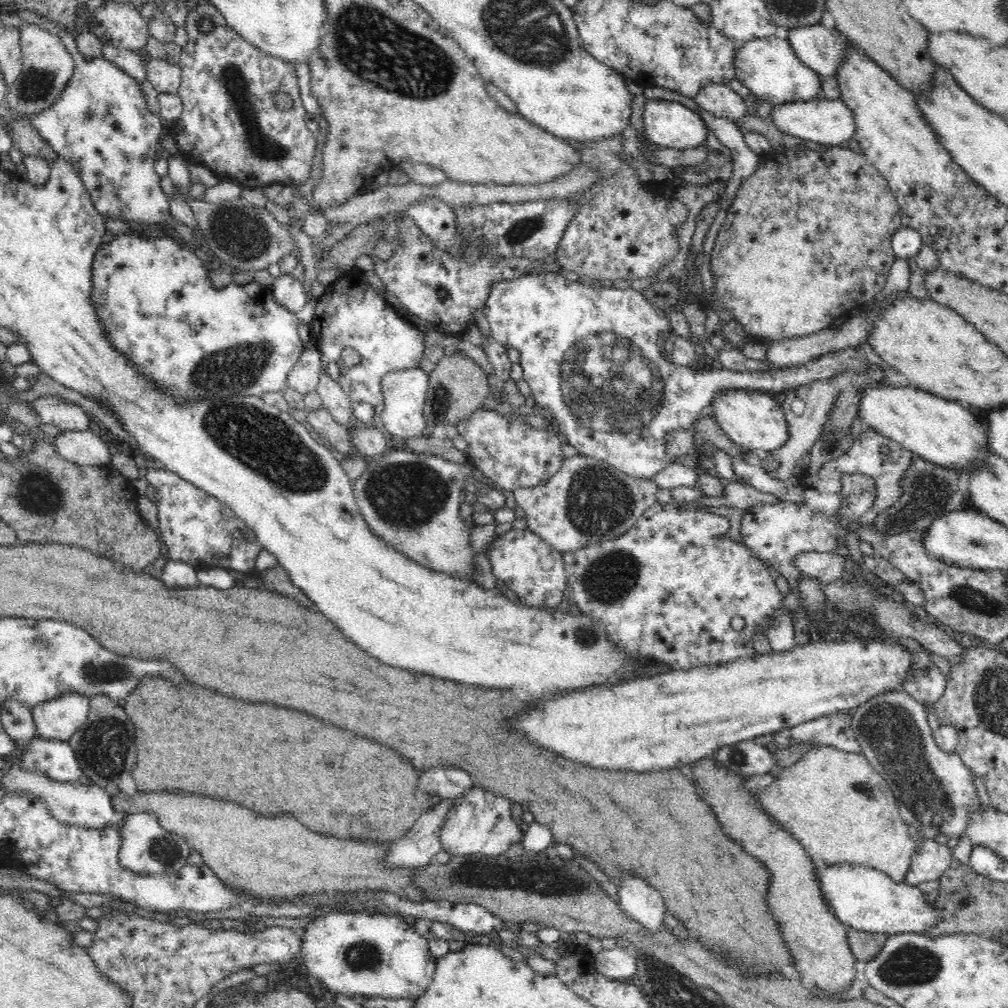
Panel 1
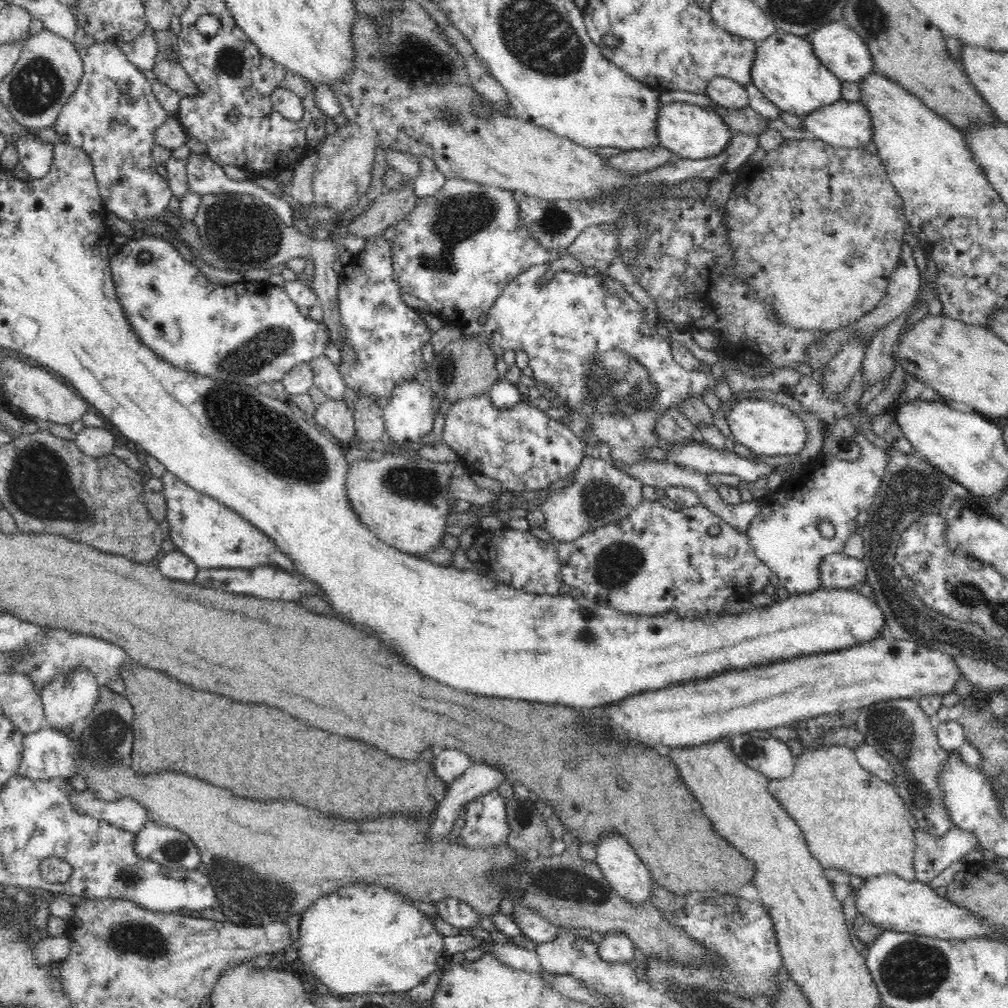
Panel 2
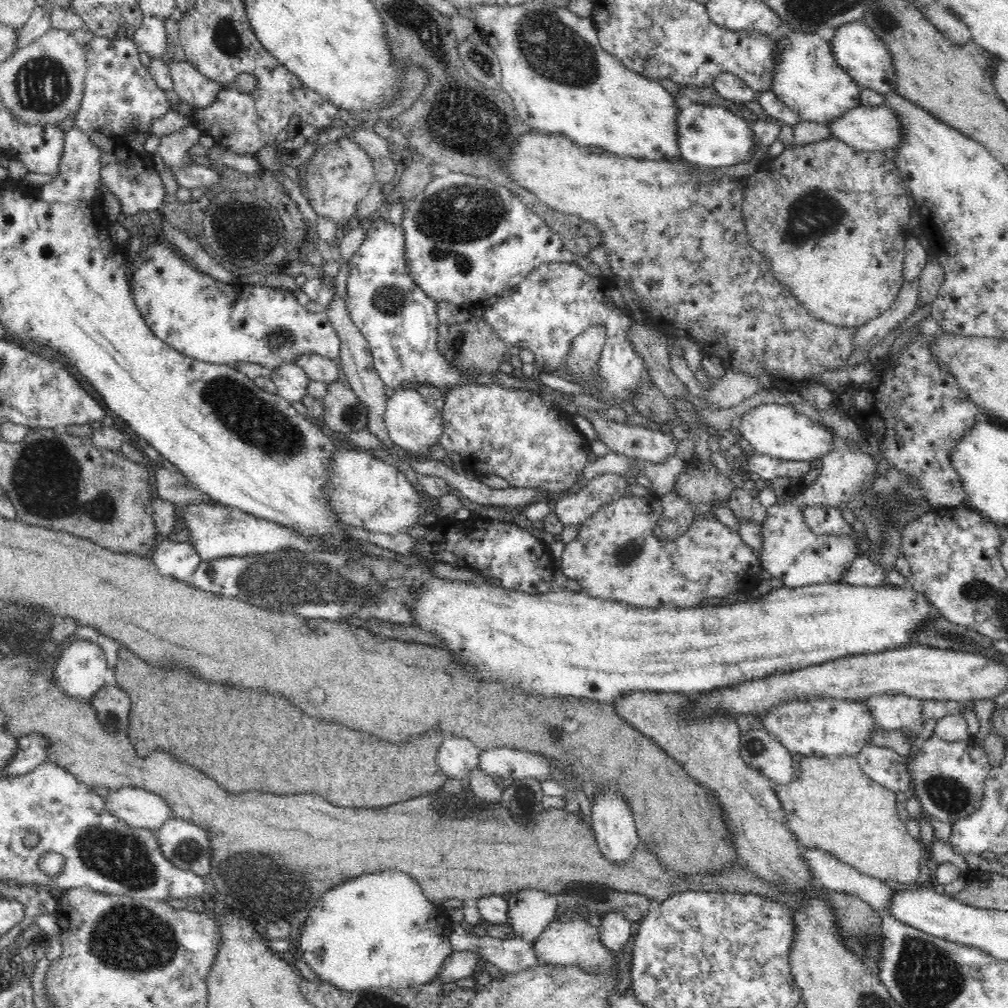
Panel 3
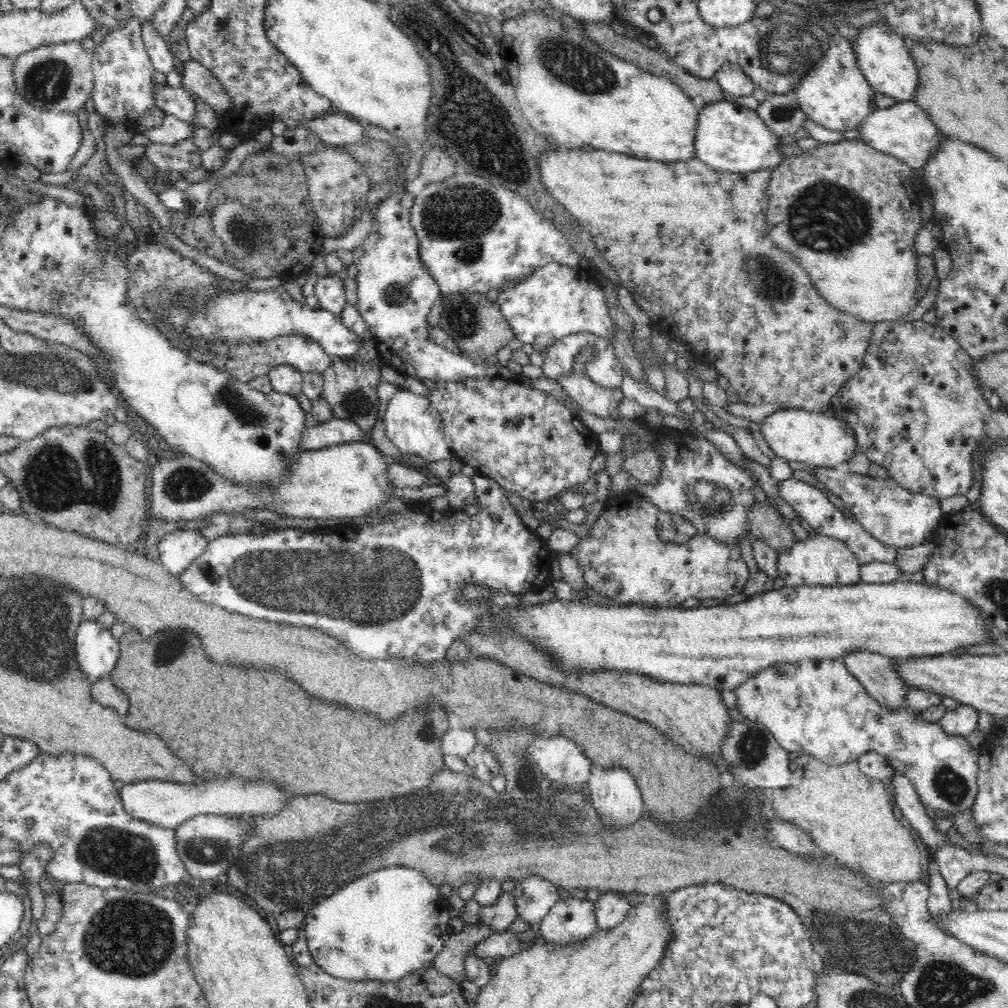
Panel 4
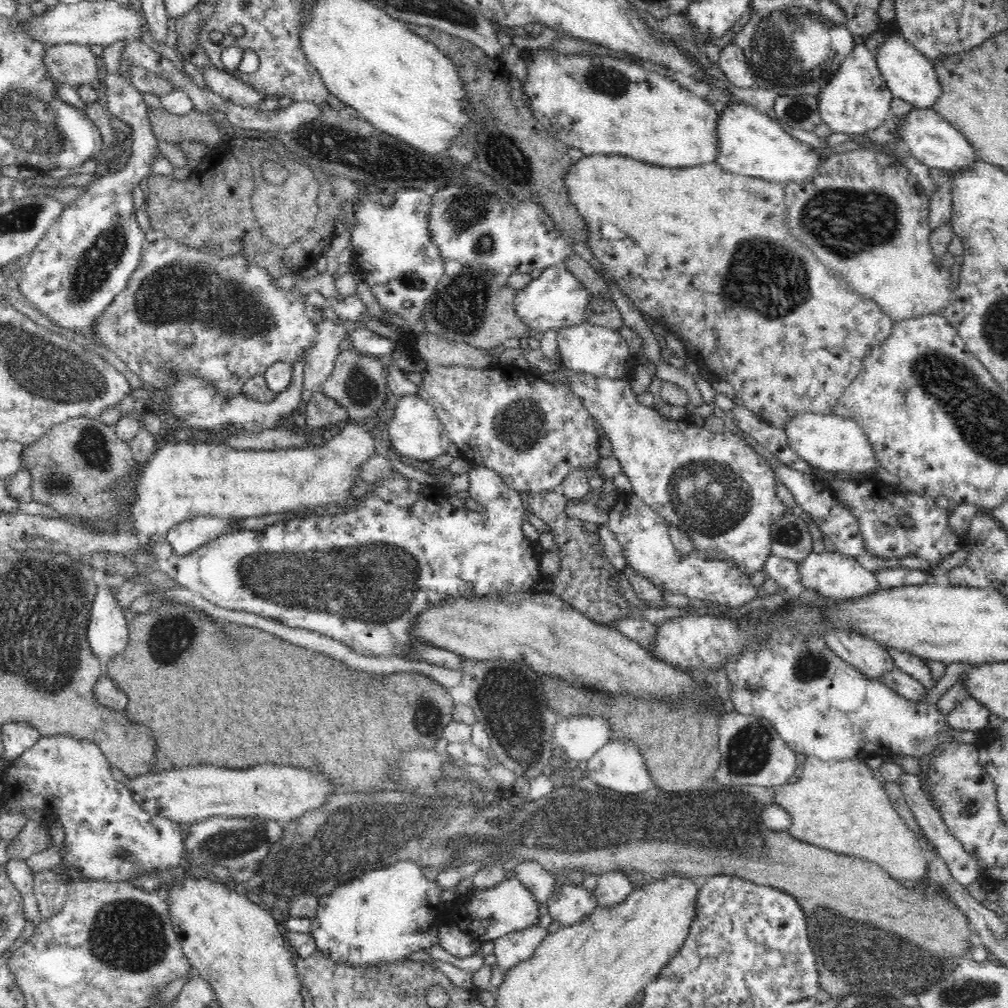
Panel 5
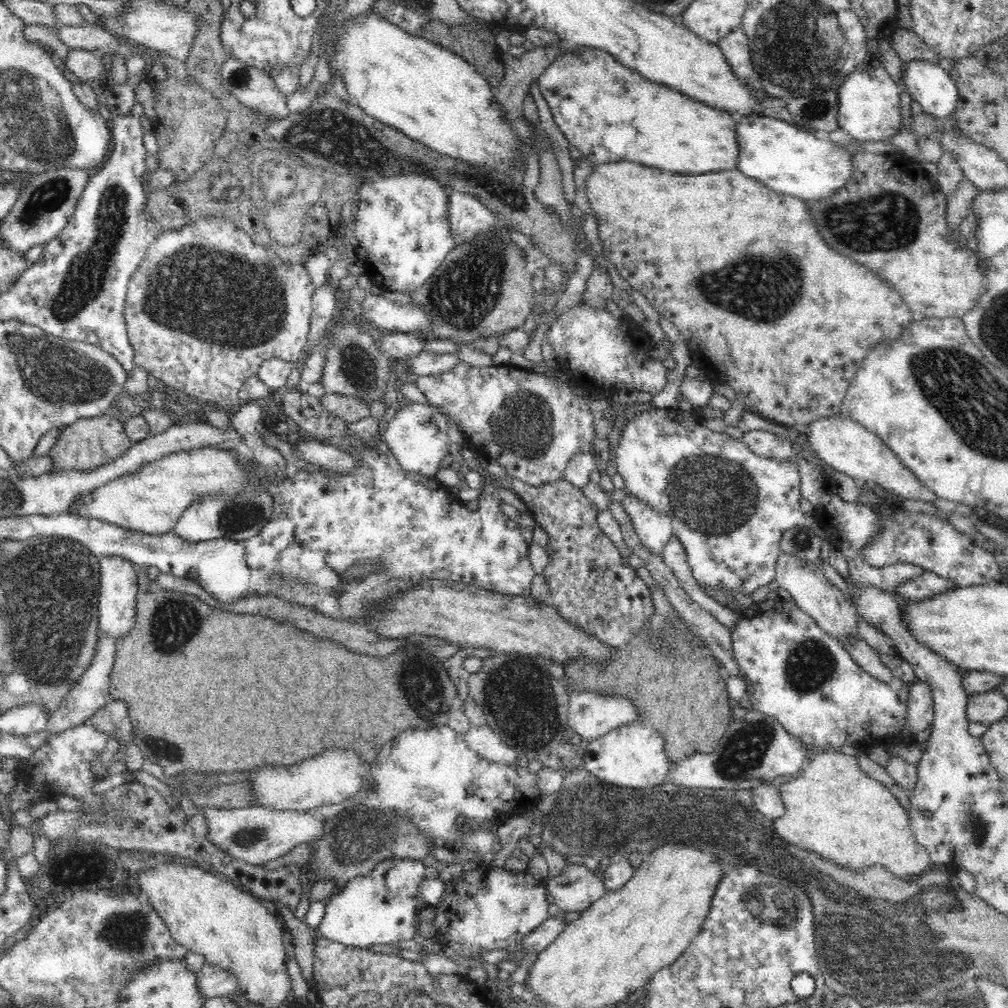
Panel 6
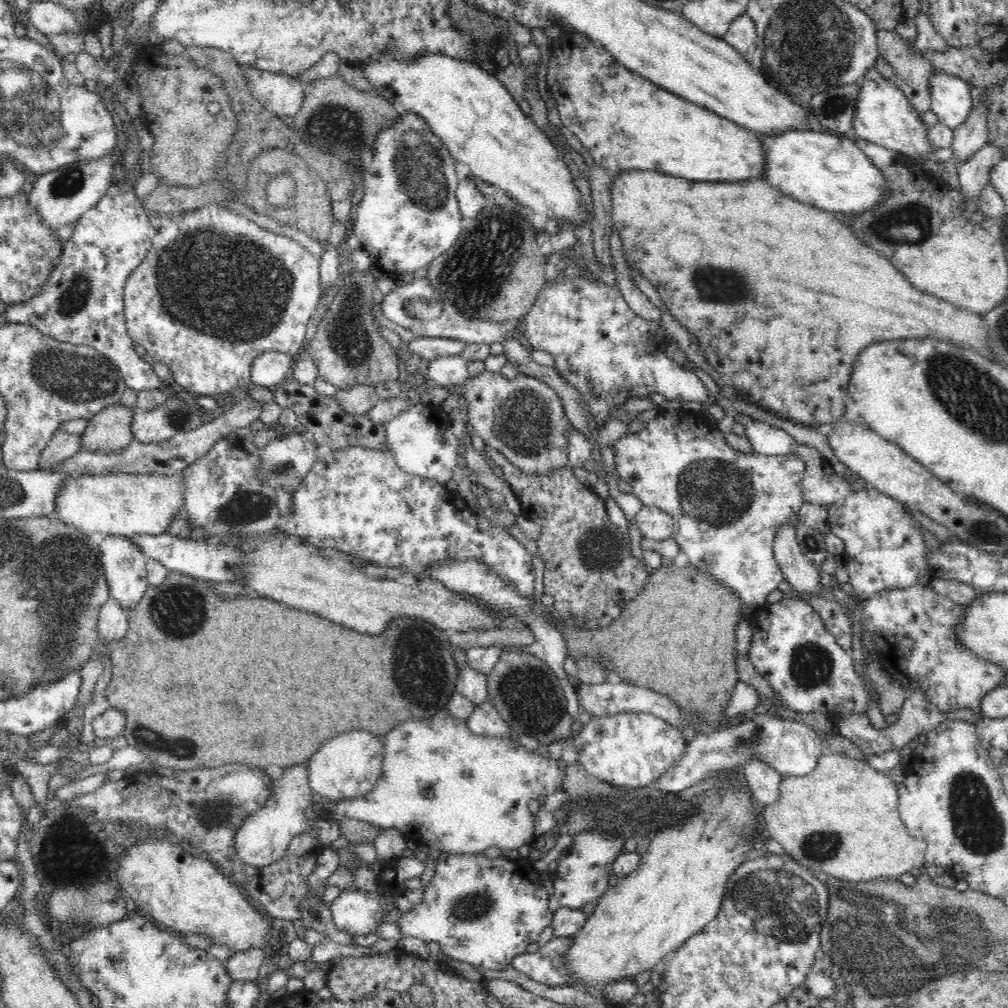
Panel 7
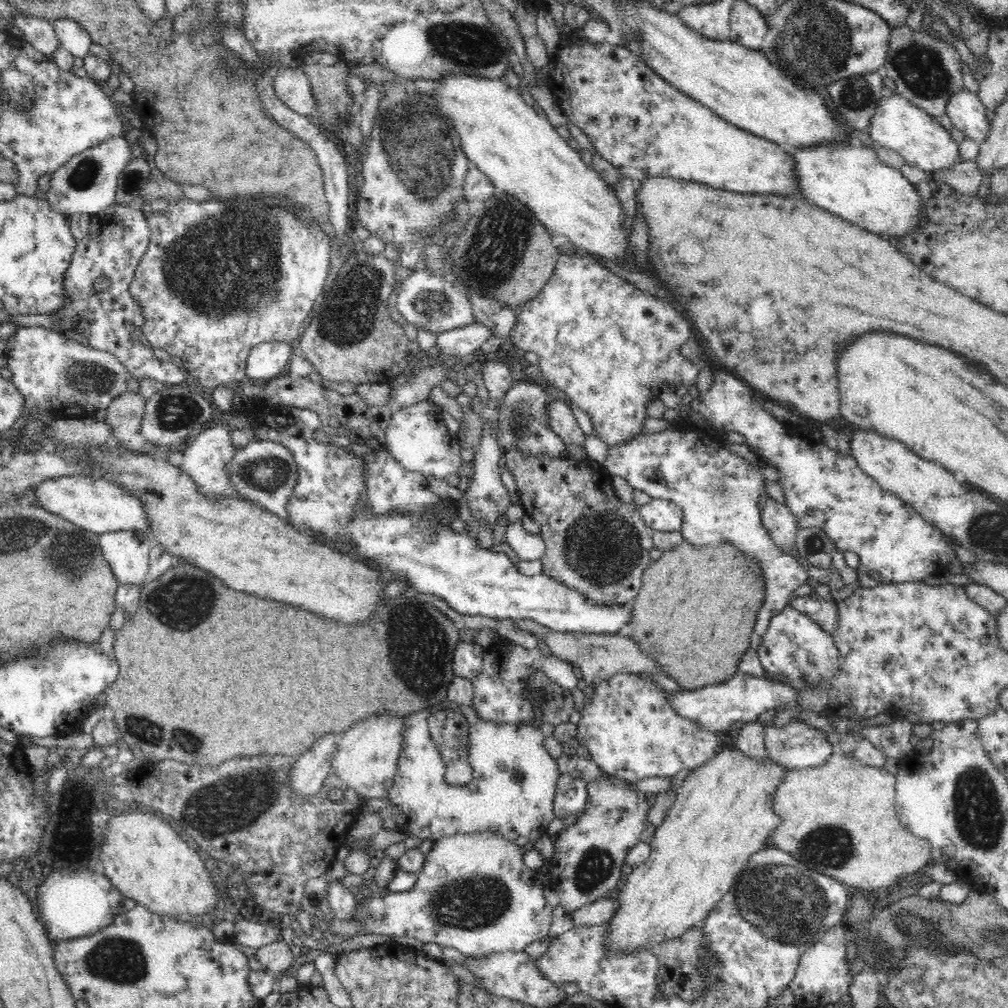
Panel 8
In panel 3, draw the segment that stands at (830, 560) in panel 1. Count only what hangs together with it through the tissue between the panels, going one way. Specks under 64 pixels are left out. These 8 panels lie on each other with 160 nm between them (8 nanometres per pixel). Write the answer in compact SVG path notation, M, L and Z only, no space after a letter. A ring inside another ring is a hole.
M858 554L849 564L849 569L844 570L840 577L840 582L851 586L869 585L878 587L883 586L886 581L888 581L888 576L882 566L861 554Z

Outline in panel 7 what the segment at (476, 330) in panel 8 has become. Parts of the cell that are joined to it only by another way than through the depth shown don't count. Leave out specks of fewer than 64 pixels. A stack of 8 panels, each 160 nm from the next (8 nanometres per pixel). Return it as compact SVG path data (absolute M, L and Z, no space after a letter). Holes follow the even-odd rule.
M415 337L412 342L408 342L408 351L411 355L416 354L422 359L431 361L432 359L444 356L460 356L468 343L455 339Z

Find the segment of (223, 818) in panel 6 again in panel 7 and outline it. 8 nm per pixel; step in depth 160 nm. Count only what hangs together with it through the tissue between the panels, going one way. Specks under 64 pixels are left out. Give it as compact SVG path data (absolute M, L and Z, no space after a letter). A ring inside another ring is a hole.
M306 764L294 766L290 772L286 772L280 780L276 780L272 798L262 806L260 810L252 812L244 820L244 824L236 830L236 836L233 838L233 845L236 848L237 856L245 865L252 867L269 866L281 860L288 851L290 842L299 835L314 831L316 839L320 844L330 845L341 836L341 825L339 823L318 824L307 820L306 810L313 804L312 789L308 782L308 773Z

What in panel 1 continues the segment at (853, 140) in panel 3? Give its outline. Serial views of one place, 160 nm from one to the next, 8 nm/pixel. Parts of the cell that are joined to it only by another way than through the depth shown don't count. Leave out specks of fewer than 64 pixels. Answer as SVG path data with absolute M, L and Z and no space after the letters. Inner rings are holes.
M819 97L805 100L792 101L784 104L773 105L769 117L772 122L784 133L797 136L802 140L812 140L825 143L829 146L838 146L841 142L852 142L856 132L854 113L841 101L820 99Z

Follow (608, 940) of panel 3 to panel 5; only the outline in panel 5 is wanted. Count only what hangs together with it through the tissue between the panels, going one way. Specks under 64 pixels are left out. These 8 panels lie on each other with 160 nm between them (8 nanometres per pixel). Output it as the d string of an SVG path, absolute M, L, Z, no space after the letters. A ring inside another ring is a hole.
M619 871L598 876L593 894L597 898L599 906L612 908L612 906L624 902L632 891L630 880L626 874Z

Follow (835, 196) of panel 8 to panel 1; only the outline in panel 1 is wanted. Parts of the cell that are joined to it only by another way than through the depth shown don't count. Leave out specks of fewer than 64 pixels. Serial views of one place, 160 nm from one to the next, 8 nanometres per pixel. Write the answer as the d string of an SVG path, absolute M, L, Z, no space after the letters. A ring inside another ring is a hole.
M653 99L644 105L646 137L662 147L685 149L704 145L709 128L703 118L676 101Z

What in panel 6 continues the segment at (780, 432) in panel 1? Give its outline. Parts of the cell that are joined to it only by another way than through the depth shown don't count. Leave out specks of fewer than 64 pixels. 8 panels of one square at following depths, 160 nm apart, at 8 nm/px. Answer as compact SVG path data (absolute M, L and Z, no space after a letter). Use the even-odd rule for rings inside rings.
M841 414L833 417L822 417L806 426L805 436L810 448L820 460L826 462L827 468L844 472L858 483L873 481L881 491L901 500L914 498L924 502L933 502L937 496L926 488L913 472L906 468L896 457L892 449L884 444L883 440L861 424L852 419L844 418Z

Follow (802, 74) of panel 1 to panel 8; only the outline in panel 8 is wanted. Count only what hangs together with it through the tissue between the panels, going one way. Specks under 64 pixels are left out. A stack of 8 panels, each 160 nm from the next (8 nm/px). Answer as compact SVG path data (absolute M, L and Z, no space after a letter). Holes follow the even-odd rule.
M892 91L892 96L880 99L869 126L868 134L873 142L899 152L905 164L925 170L928 177L933 170L948 168L962 162L958 157L958 142L953 140L946 127L897 91Z

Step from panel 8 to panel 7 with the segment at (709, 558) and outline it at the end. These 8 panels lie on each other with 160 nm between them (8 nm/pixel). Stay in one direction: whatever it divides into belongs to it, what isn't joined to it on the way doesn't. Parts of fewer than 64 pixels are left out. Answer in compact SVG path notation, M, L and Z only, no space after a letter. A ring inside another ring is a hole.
M691 564L683 567L664 565L648 575L645 590L628 602L622 614L606 627L583 631L570 625L555 624L565 640L567 654L573 658L593 658L607 668L605 676L616 672L622 683L649 688L658 694L665 694L679 704L681 716L695 715L695 734L708 735L714 728L723 725L722 714L730 704L730 698L739 681L736 670L736 629L737 622L745 617L740 604L743 600L710 576Z

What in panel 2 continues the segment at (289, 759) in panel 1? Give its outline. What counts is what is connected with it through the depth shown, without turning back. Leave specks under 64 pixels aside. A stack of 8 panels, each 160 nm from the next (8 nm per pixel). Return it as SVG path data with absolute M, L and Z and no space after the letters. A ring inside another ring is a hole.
M132 664L128 670L120 672L122 685L125 686L124 695L131 702L133 706L134 716L134 742L133 751L131 754L131 769L138 776L146 776L146 774L152 774L152 772L160 772L160 770L176 770L176 772L186 772L188 776L194 776L194 778L200 778L200 780L206 780L214 786L220 786L220 788L228 788L232 790L236 796L244 796L244 798L254 798L254 800L296 800L298 804L306 806L306 808L312 808L312 810L320 810L320 812L330 812L332 818L340 818L340 820L376 820L376 818L384 818L384 816L394 816L394 814L402 814L402 816L416 816L416 818L422 818L430 816L437 808L440 800L444 798L448 784L443 780L437 778L433 771L433 760L436 757L436 753L439 748L432 748L426 750L418 760L414 762L406 762L406 760L398 760L398 758L392 758L392 756L384 756L384 752L380 752L378 748L374 746L368 746L368 744L362 744L358 740L350 740L350 738L342 738L342 736L336 736L336 734L328 734L328 732L322 732L318 728L310 728L306 726L304 722L300 724L298 720L294 720L290 714L278 710L278 708L268 708L268 706L262 706L262 704L244 704L244 702L234 702L226 696L218 696L218 694L212 694L212 692L204 692L204 690L194 690L178 680L172 680L170 676L166 674L160 674L158 670L152 670L152 668L144 668L139 664ZM208 726L212 726L212 734L208 734ZM352 770L352 772L348 772ZM346 772L346 774L344 774ZM392 778L392 780L390 780ZM396 778L396 780L394 780Z

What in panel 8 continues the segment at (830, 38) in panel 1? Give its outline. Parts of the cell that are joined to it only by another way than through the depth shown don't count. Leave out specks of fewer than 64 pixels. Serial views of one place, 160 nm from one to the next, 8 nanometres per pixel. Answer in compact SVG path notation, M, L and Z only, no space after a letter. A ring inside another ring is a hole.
M966 87L955 92L947 102L946 115L952 124L961 130L967 138L980 144L990 132L991 121L986 116L986 106L978 95Z

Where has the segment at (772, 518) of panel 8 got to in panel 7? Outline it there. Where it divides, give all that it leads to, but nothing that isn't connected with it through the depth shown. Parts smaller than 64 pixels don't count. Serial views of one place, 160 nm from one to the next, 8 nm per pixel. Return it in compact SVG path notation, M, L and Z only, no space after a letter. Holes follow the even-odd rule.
M786 522L773 542L773 553L783 574L783 579L792 585L792 589L800 594L821 597L821 567L812 564L801 551L796 540L797 522Z

